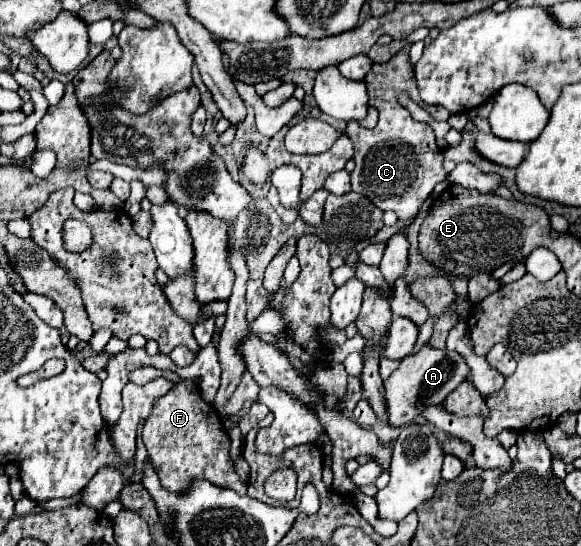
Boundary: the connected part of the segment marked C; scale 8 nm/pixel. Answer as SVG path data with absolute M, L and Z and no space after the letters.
M408 52L396 54L386 64L374 64L366 74L366 86L370 104L380 112L380 120L372 130L362 128L358 122L350 120L344 128L346 136L354 142L356 168L352 172L352 190L364 194L374 202L380 210L392 210L400 220L414 218L418 214L420 204L432 194L434 186L446 178L446 170L442 168L442 152L436 146L434 132L428 124L418 124L410 118L410 112L402 108L396 100L400 92L408 92L414 102L426 108L436 120L448 120L450 112L446 108L428 106L420 96L414 80L414 66L410 64Z

